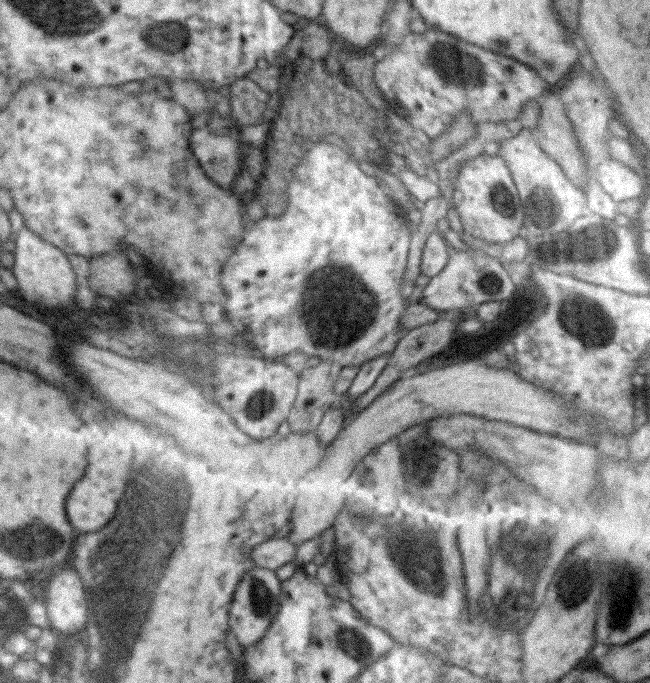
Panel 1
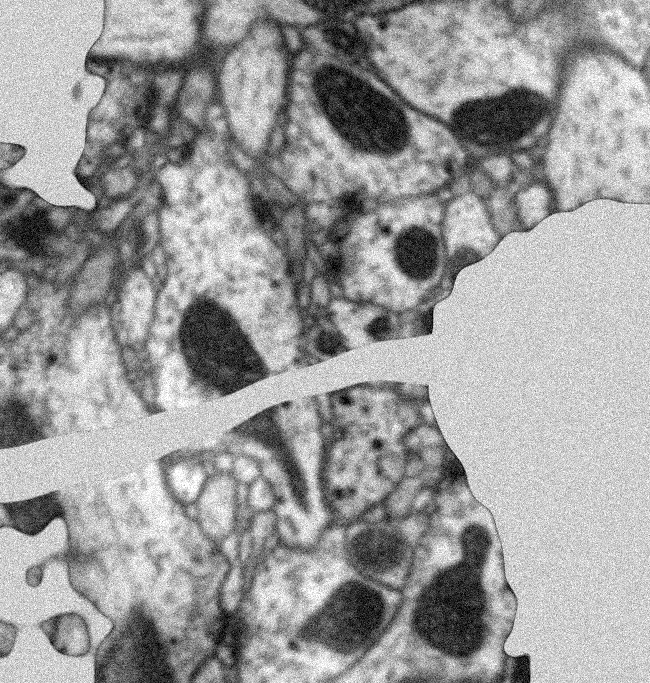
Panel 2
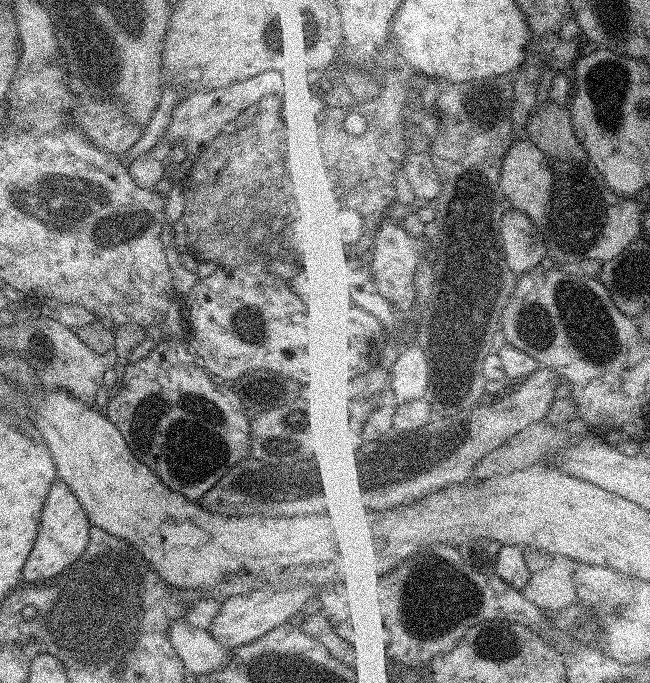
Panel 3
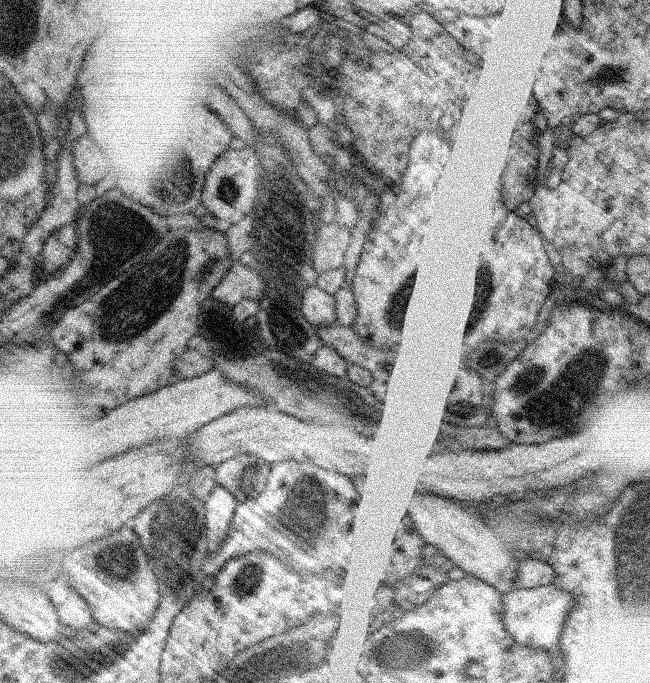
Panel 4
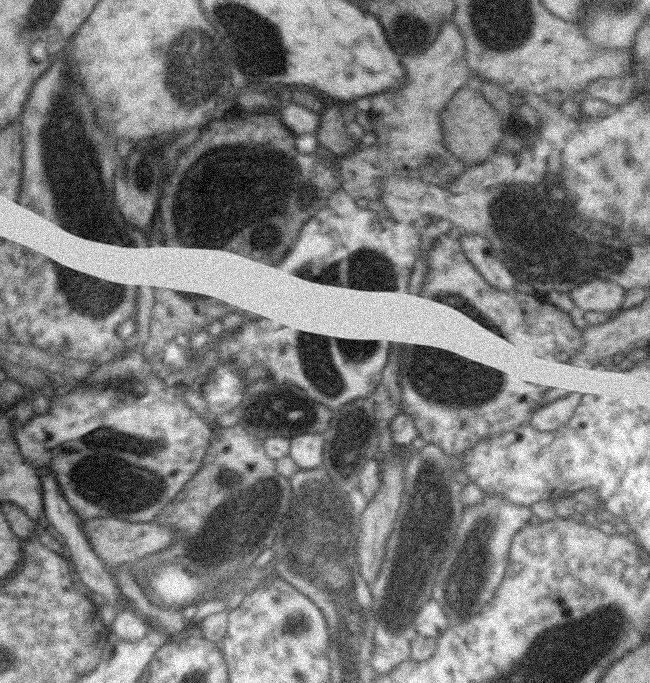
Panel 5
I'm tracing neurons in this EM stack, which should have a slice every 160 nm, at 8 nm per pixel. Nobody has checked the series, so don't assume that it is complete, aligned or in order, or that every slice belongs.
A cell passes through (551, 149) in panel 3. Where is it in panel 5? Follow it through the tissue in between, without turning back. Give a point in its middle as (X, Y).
(471, 128)

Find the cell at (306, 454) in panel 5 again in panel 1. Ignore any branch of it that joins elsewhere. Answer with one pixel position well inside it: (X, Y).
(470, 280)

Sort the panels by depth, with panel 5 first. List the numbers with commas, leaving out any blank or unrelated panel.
5, 3, 4, 1, 2

